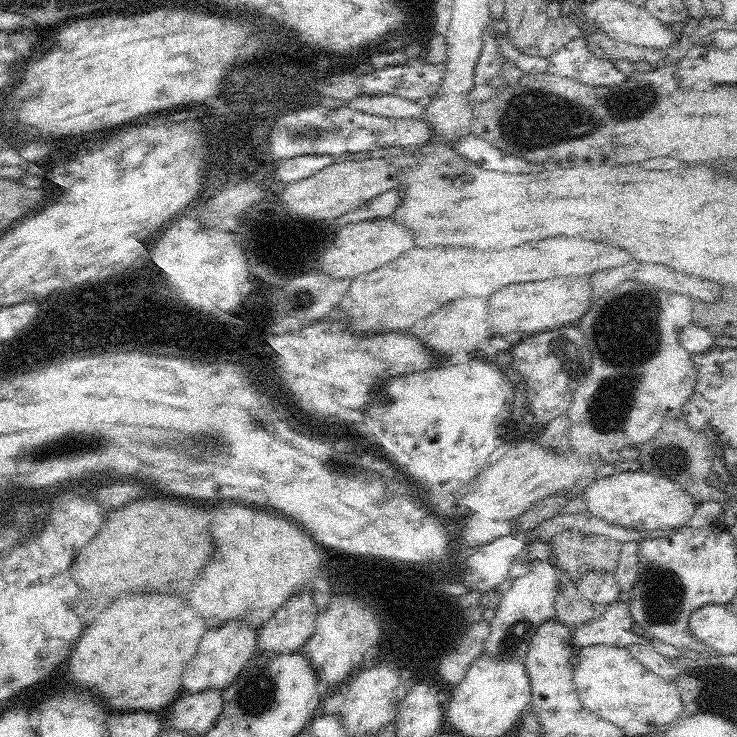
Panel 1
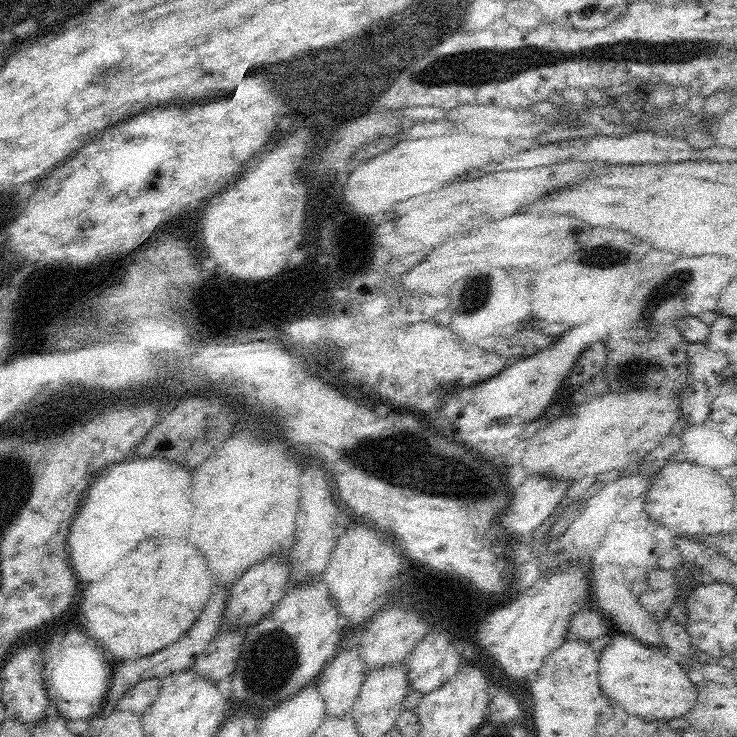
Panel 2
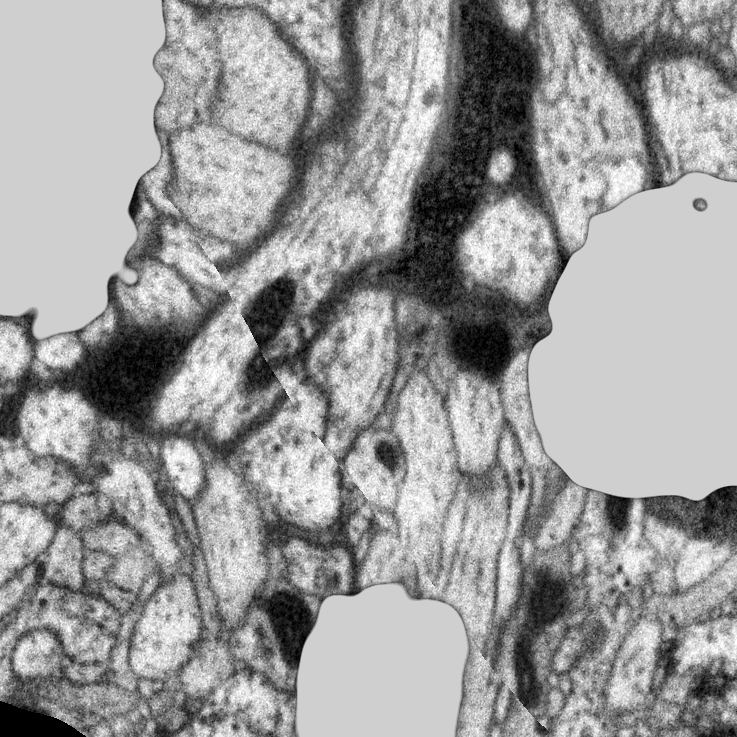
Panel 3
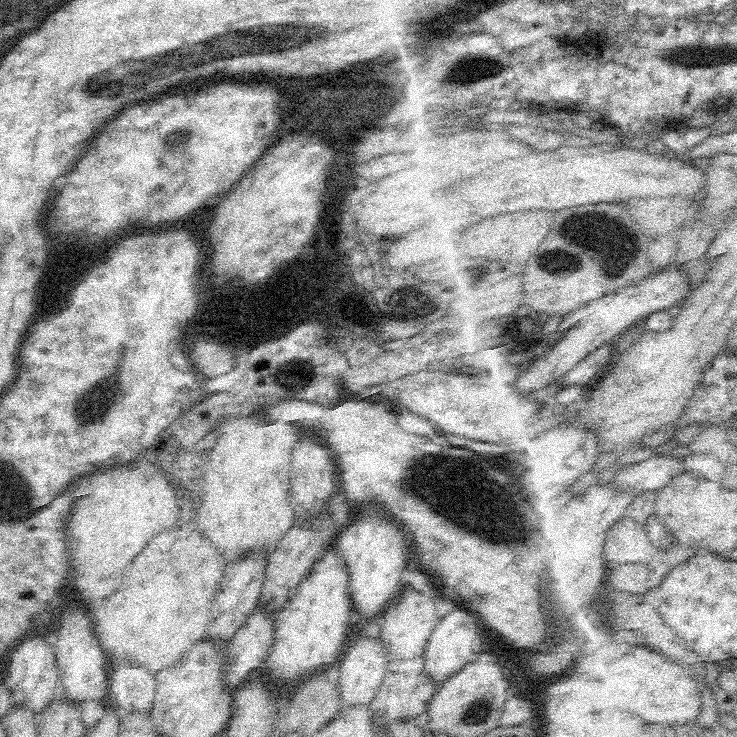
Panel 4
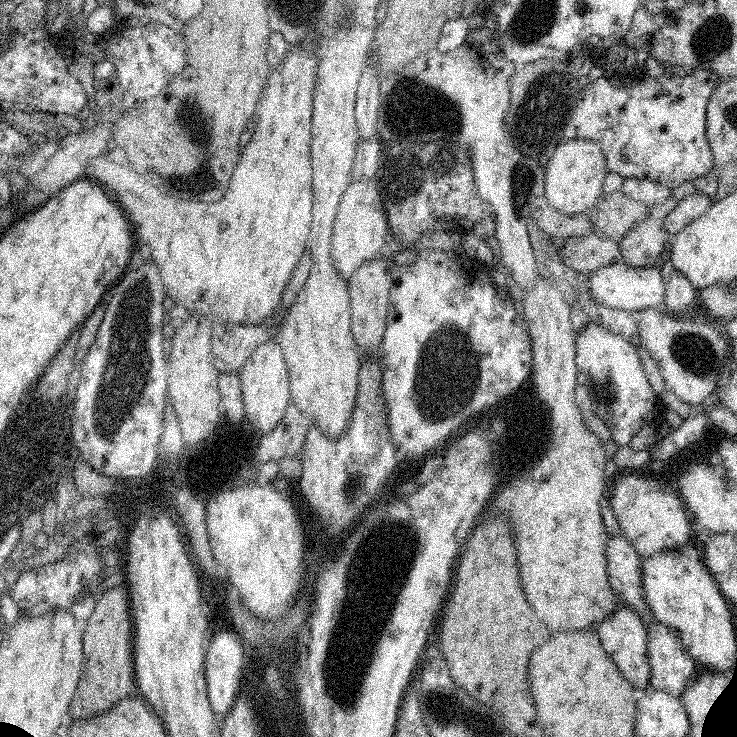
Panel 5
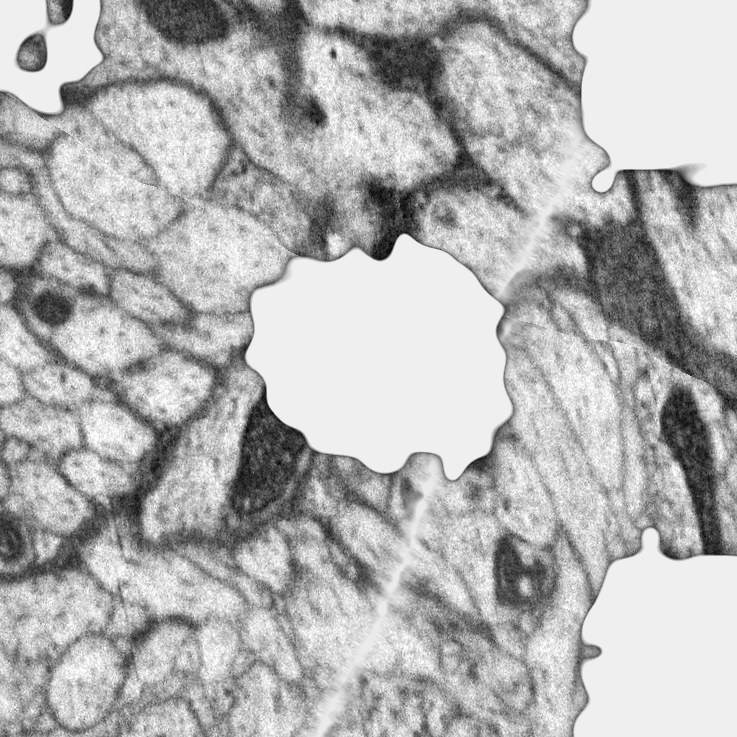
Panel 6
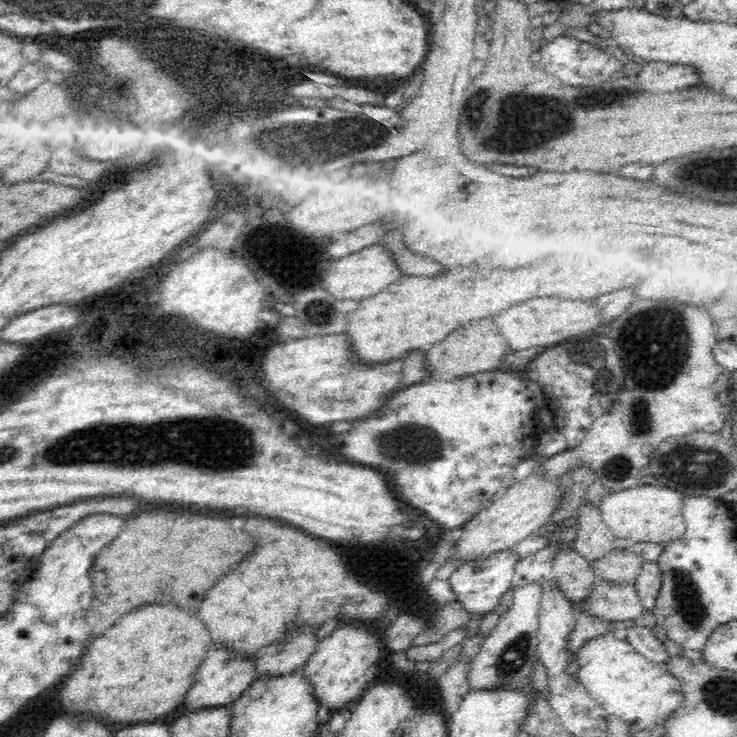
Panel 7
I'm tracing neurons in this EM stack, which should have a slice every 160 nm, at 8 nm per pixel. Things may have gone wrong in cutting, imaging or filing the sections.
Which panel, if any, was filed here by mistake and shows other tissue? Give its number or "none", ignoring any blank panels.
none

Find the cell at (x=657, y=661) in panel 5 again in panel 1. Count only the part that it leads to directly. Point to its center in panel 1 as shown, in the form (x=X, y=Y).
(x=195, y=713)

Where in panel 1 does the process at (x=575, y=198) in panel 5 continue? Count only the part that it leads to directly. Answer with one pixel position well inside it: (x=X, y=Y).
(x=637, y=500)

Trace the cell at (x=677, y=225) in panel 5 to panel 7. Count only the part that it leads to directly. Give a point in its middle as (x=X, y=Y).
(x=642, y=637)

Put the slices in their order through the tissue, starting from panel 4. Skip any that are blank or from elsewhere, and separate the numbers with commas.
4, 6, 2, 3, 1, 7, 5

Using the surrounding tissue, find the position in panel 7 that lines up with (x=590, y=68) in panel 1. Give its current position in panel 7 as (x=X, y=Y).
(x=577, y=68)

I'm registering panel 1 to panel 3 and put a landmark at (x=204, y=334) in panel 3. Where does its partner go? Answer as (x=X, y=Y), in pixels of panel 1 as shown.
(x=377, y=555)

